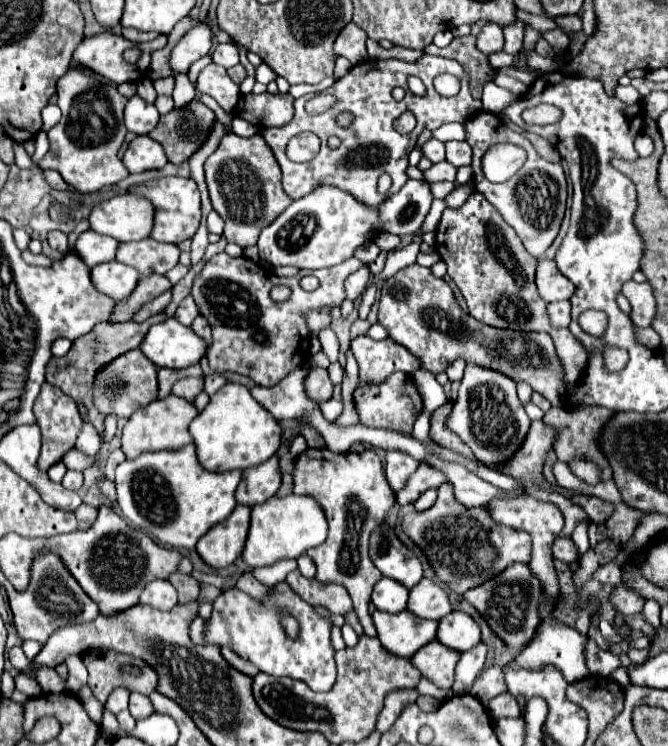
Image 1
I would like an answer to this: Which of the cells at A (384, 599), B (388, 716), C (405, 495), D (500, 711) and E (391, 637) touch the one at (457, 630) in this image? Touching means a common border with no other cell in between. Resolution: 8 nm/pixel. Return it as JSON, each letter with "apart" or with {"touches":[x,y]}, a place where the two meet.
{"A":"apart","B":"apart","C":"apart","D":"apart","E":{"touches":[437,629]}}

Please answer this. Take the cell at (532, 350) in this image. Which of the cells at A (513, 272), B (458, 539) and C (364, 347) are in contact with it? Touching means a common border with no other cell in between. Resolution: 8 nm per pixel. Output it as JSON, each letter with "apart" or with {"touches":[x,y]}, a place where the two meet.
{"A":{"touches":[525,331]},"B":"apart","C":{"touches":[407,349]}}

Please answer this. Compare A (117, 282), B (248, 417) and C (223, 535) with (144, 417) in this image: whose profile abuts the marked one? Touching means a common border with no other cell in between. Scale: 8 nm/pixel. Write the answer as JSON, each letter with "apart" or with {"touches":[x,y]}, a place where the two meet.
{"A":"apart","B":{"touches":[188,427]},"C":"apart"}

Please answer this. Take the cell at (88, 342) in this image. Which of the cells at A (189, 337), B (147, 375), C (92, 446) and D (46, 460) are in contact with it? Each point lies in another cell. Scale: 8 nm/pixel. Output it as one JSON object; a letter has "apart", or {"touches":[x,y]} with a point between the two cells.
{"A":{"touches":[150,327]},"B":{"touches":[99,372]},"C":{"touches":[93,427]},"D":{"touches":[62,392]}}

